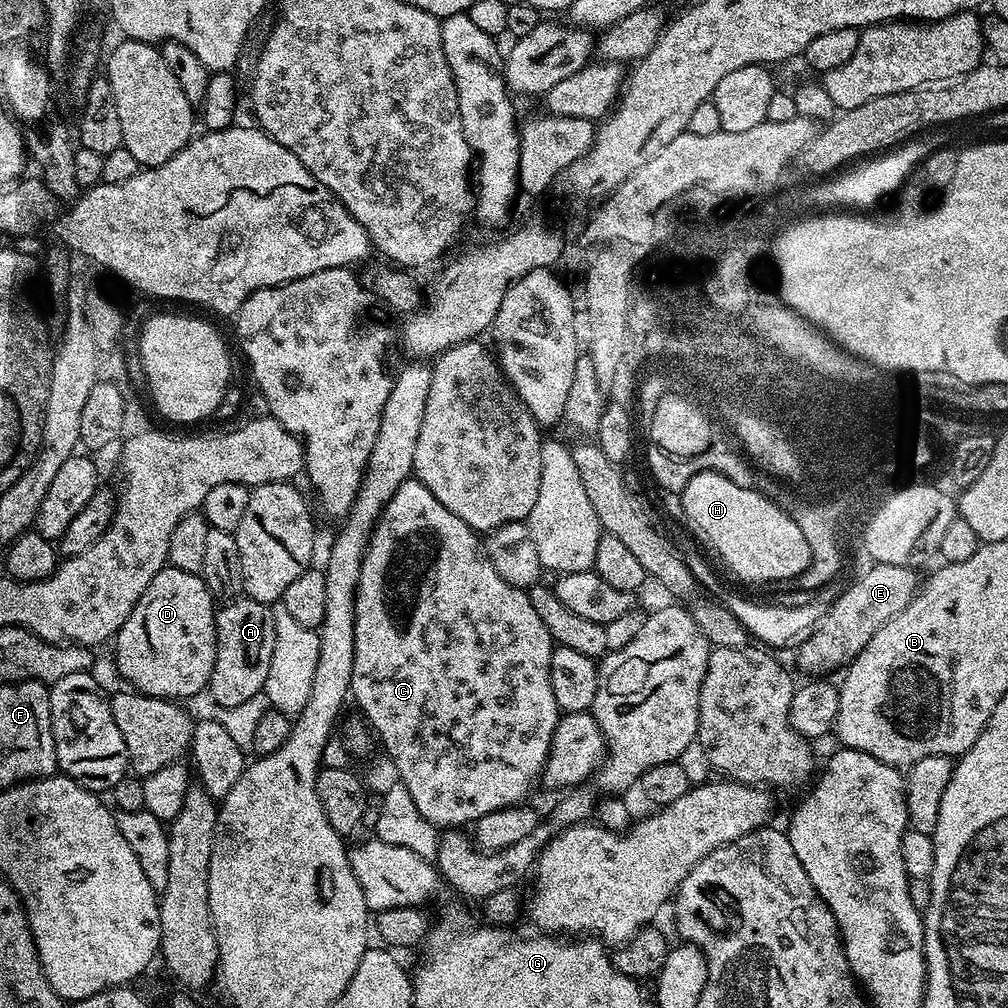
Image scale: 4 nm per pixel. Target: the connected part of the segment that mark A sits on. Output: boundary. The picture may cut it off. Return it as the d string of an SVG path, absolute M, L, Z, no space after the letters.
M236 598L225 603L216 614L216 661L206 689L216 708L239 706L263 692L270 658L276 645L276 623L272 608L256 600Z

